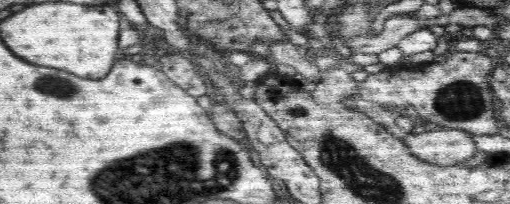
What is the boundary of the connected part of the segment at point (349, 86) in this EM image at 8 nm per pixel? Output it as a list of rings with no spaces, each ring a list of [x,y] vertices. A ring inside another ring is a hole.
[[[333,67],[324,72],[324,78],[316,84],[311,92],[315,103],[331,104],[340,102],[341,98],[359,93],[359,82],[351,77],[351,72]]]

